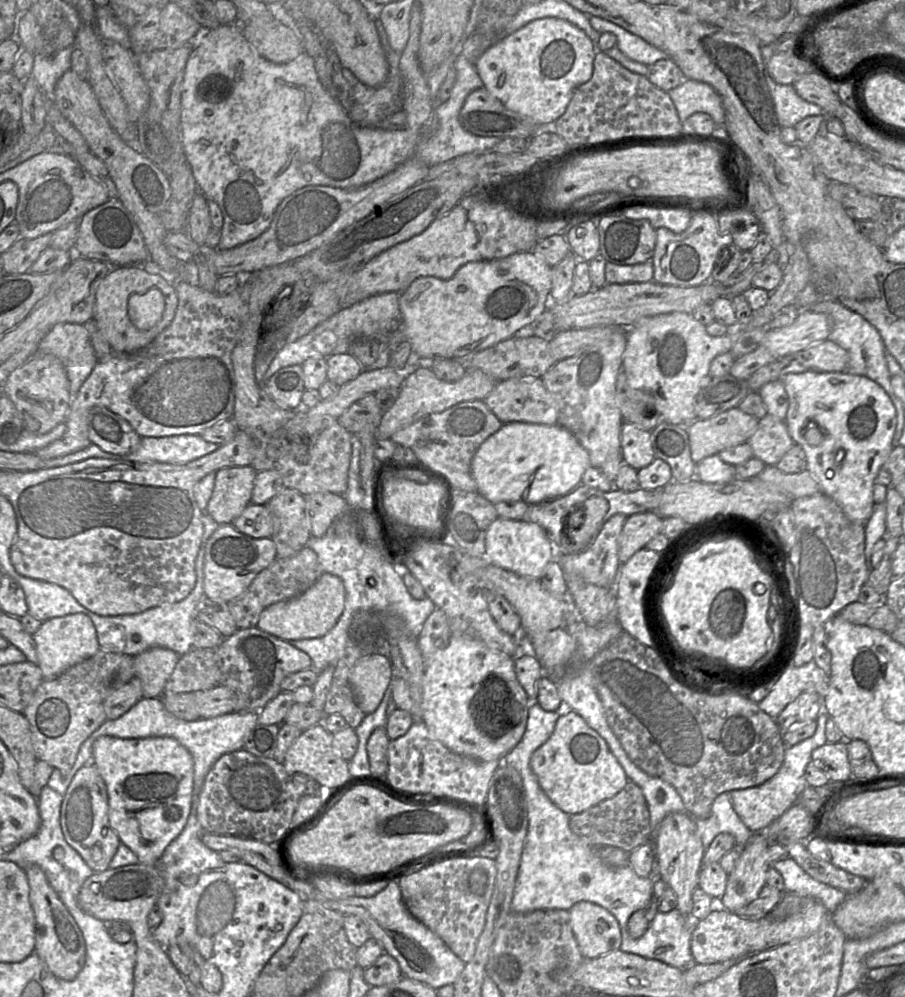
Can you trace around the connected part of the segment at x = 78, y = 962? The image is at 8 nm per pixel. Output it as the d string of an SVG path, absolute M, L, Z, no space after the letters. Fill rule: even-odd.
M31 865L24 870L30 886L29 900L35 917L34 952L54 976L71 981L82 970L86 960L86 946L82 932L42 869Z

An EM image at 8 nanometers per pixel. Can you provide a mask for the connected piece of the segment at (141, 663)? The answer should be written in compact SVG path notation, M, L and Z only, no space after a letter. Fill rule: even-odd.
M152 647L133 657L134 675L142 685L143 698L160 698L179 660L173 650Z

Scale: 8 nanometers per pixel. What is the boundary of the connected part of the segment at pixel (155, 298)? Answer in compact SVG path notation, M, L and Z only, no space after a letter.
M156 288L134 293L128 299L129 319L139 330L144 331L154 327L161 319L163 311L164 297Z

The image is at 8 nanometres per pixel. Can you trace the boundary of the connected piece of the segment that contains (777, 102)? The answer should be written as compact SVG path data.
M774 43L761 46L762 57L766 66L766 81L775 106L781 127L795 127L808 116L825 114L822 108L801 98L793 85L778 84L768 74L767 65L774 53Z

